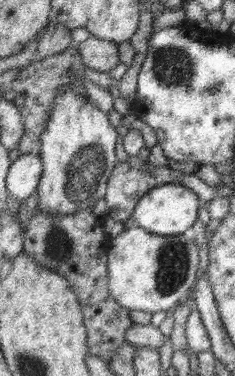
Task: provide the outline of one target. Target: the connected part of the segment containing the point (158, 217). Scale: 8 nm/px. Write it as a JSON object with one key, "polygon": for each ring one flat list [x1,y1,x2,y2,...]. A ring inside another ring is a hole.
{"polygon":[[177,183,155,186,137,201,132,216,136,220,137,227,144,228,159,236,190,233,198,221,197,210,202,205,197,196,189,187]]}

